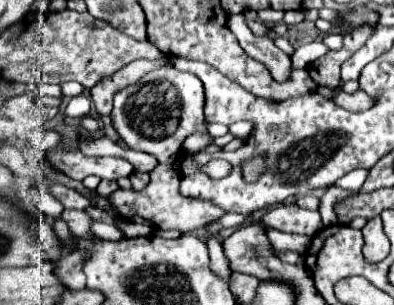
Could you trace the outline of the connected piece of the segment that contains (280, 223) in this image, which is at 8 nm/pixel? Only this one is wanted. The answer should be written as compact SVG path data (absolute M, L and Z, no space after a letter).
M296 204L272 208L268 214L264 214L262 222L282 232L294 232L294 234L306 234L306 236L314 236L324 228L320 220L320 212L302 210Z

